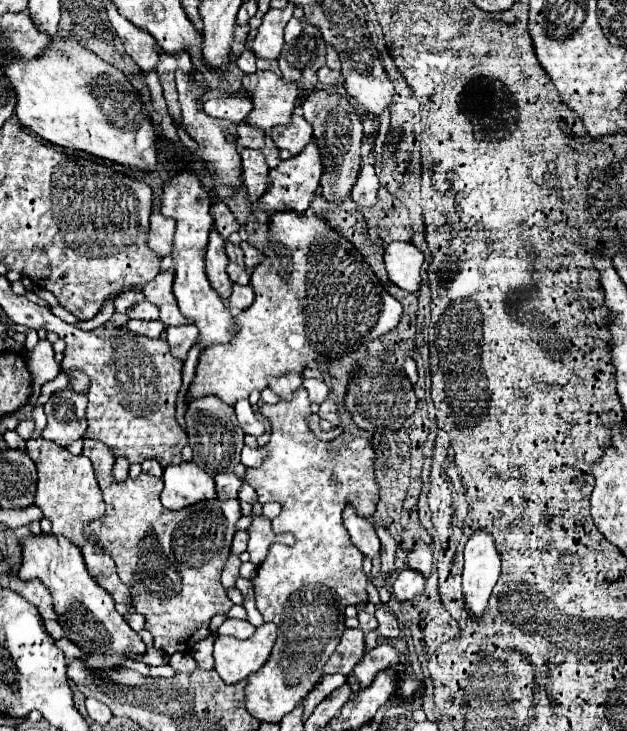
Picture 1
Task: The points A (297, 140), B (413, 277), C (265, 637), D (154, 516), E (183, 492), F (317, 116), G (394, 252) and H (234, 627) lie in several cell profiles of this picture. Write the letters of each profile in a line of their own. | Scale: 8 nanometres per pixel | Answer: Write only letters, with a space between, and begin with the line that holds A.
A
B G
C
D
E
F
H

